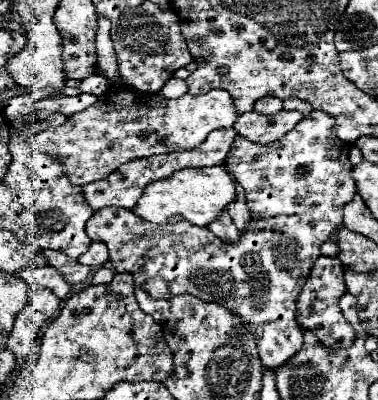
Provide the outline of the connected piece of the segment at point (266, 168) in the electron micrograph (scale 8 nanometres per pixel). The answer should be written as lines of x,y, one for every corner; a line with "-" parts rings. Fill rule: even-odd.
312,111
310,113
312,117
304,117
304,121
300,121
300,125
296,125
296,129
292,129
292,133
286,133
284,137
280,137
278,141
274,143
268,143
268,145
260,145
260,143
254,143
254,141
246,141
246,137
236,137
234,143
232,143
232,149
226,157
226,167
234,173
236,181
244,187
244,191
248,193
246,195
246,203
248,203
248,209
252,211
252,221
250,225
240,231
240,241
236,245
232,243
224,243
220,241
214,233
210,233
208,227
196,227
192,225
190,221
178,221
178,223
170,223
170,225
152,225
140,217
136,217
132,211
128,209
120,209
120,207
104,207
104,209
98,209
86,223
86,233
92,241
102,241
106,247
108,247
108,253
110,253
110,263
114,265
116,271
126,271
134,277
134,285
136,285
136,299
140,301
140,309
144,313
148,313
156,323
166,323
168,319
168,313
170,313
170,301
166,299
152,299
144,289
142,289
142,283
144,283
144,277
164,277
168,283
170,283
170,291
172,295
184,295
184,293
190,293
194,297
200,297
202,301
208,301
208,303
218,303
218,305
224,305
228,311
232,311
234,315
238,315
246,327
250,327
250,333
252,337
256,337
256,345
258,345
258,353
260,353
260,359
262,359
262,365
264,369
278,369
282,365
288,363
290,357
294,357
300,349
302,349
302,331
298,329
298,323
296,323
296,299
300,295
300,289
306,281
306,277
310,275
310,269
314,265
314,261
320,257
320,245
324,241
328,241
336,231
338,227
342,225
342,209
346,203
350,203
356,195
356,187
354,187
354,181
352,181
352,165
348,161
348,151
350,151
350,143
338,139
338,135
334,133
334,119
324,113
324,111

